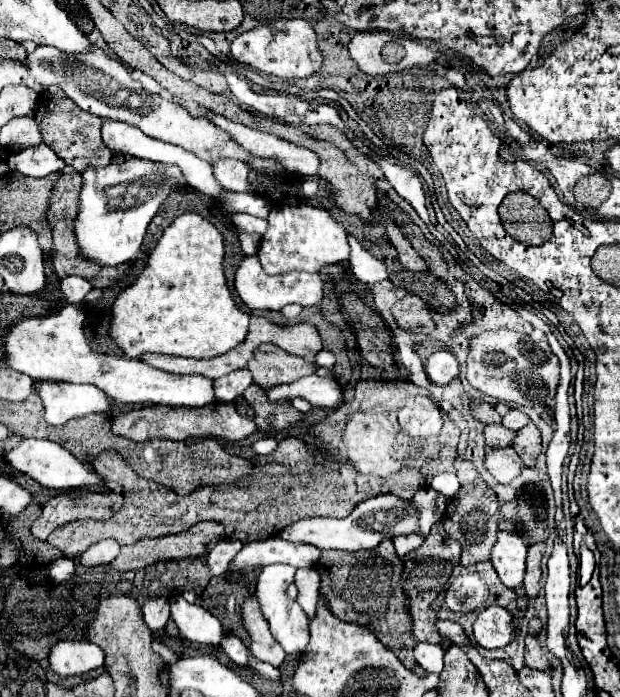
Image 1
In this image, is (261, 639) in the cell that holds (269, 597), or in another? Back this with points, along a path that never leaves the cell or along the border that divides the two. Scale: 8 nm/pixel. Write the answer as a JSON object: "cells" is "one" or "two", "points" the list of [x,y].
{"cells":"two","points":[[255,596],[258,598],[262,615],[268,622],[274,639],[282,646],[287,656]]}

